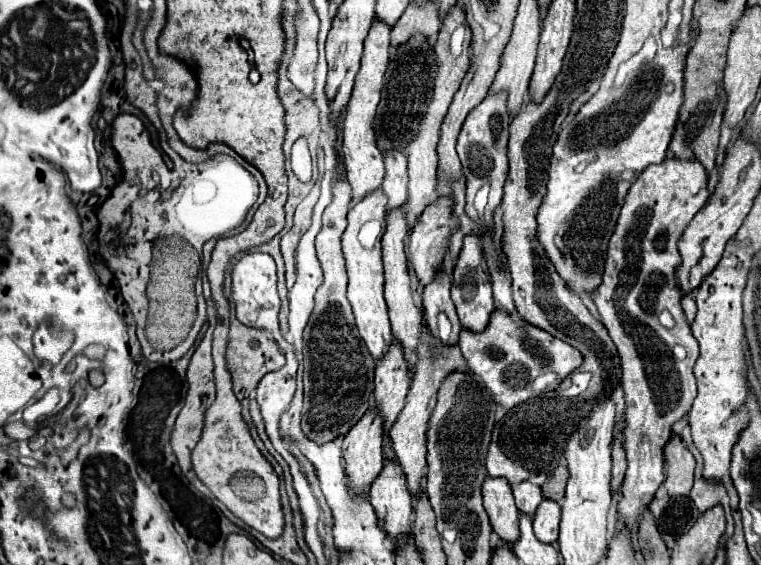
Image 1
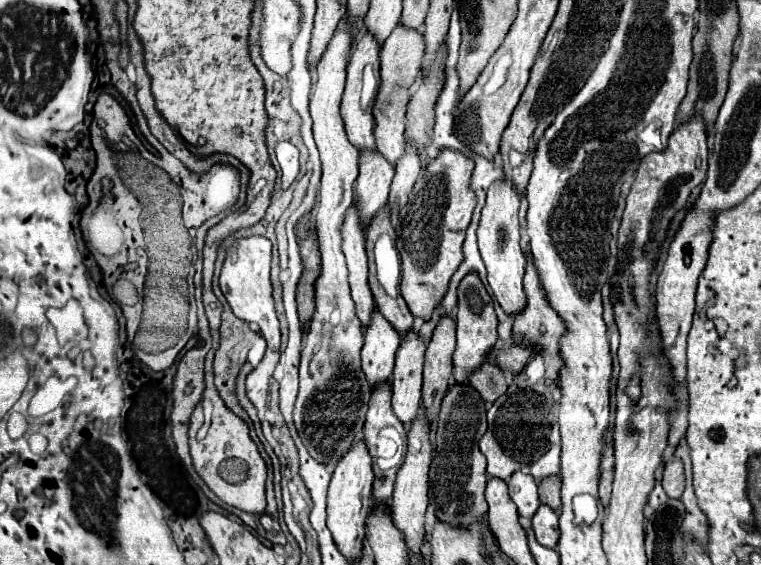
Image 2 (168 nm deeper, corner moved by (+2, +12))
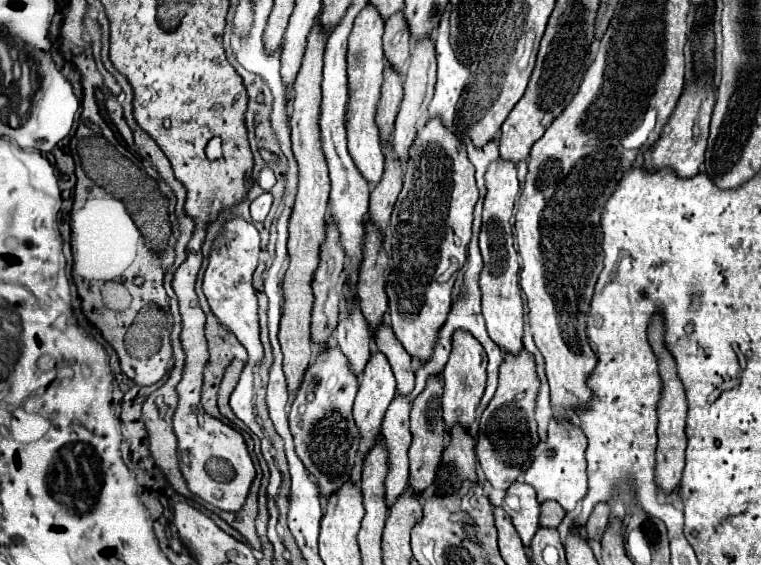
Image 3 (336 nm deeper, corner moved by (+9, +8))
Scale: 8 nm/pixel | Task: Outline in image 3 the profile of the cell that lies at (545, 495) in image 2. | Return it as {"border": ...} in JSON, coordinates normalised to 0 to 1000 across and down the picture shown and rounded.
{"border":[[[727,885],[711,888],[711,917],[708,917],[711,931],[732,935],[732,927],[740,920],[740,913],[742,913],[742,903],[737,903],[737,892],[732,892]]]}

